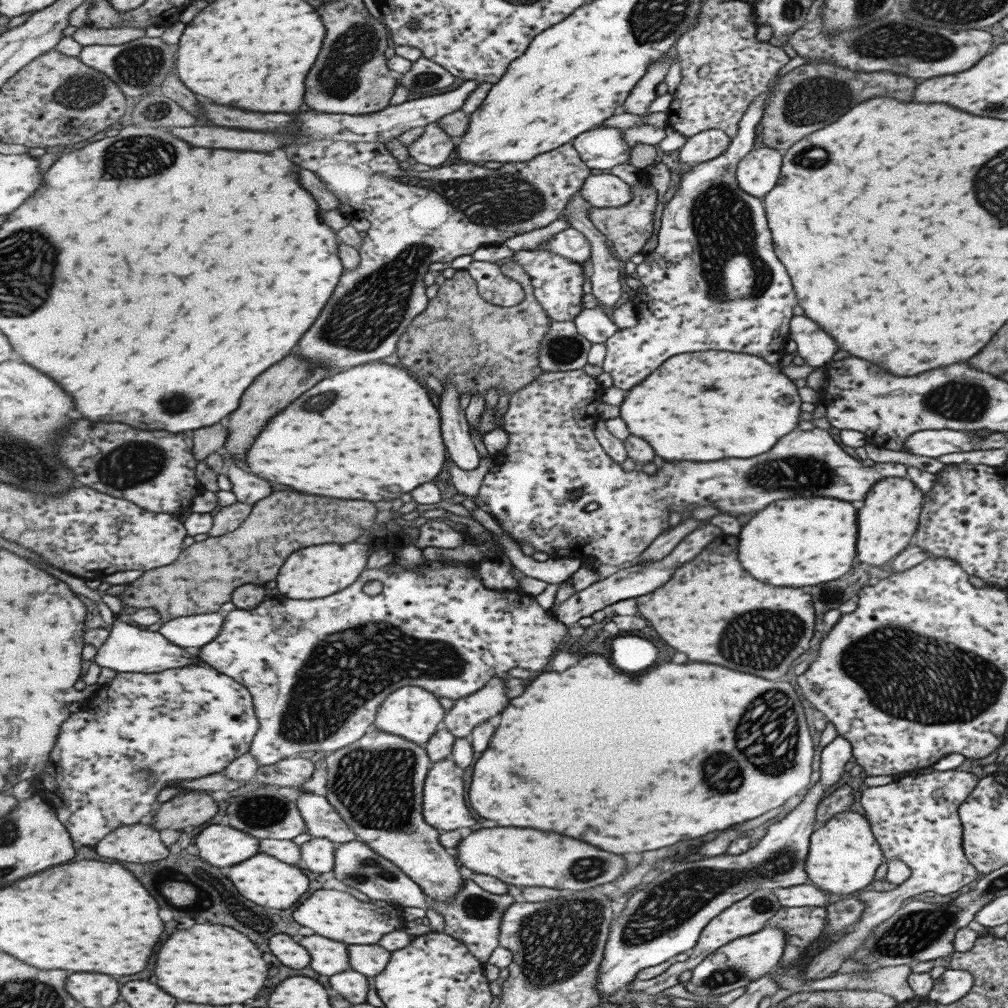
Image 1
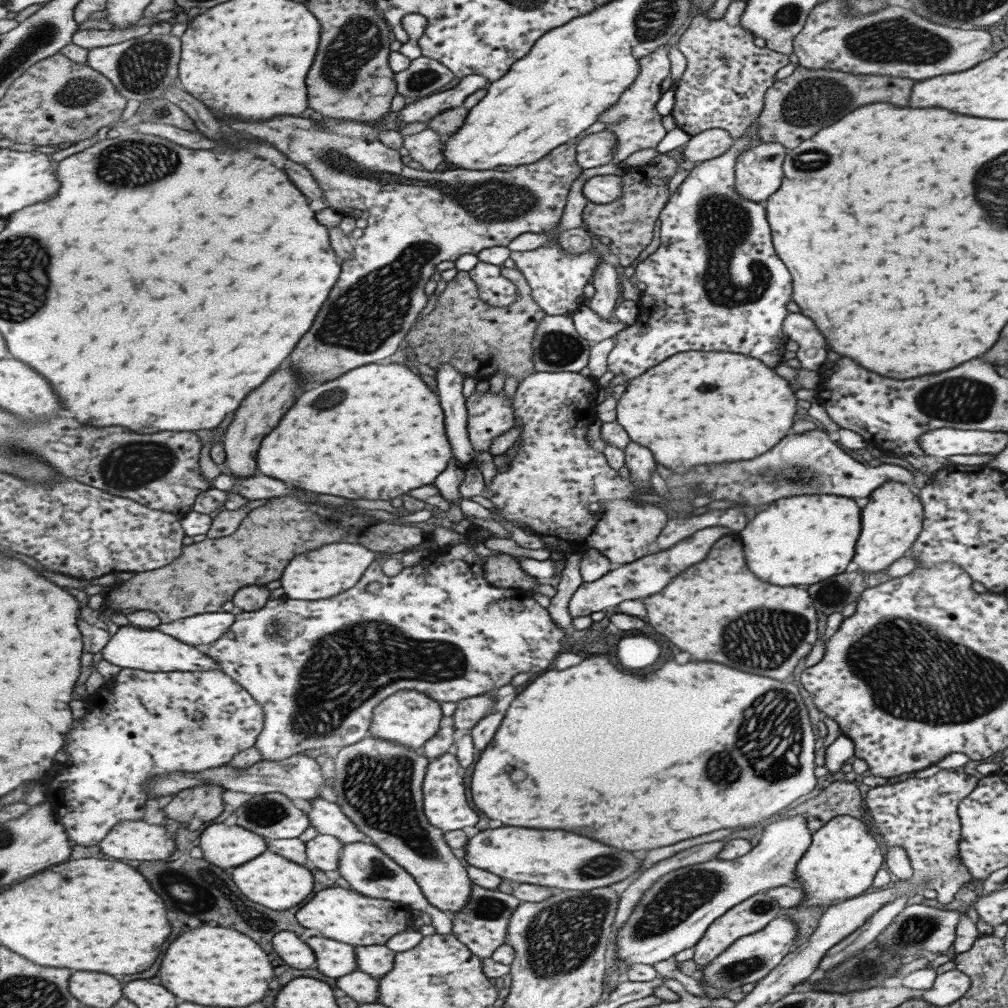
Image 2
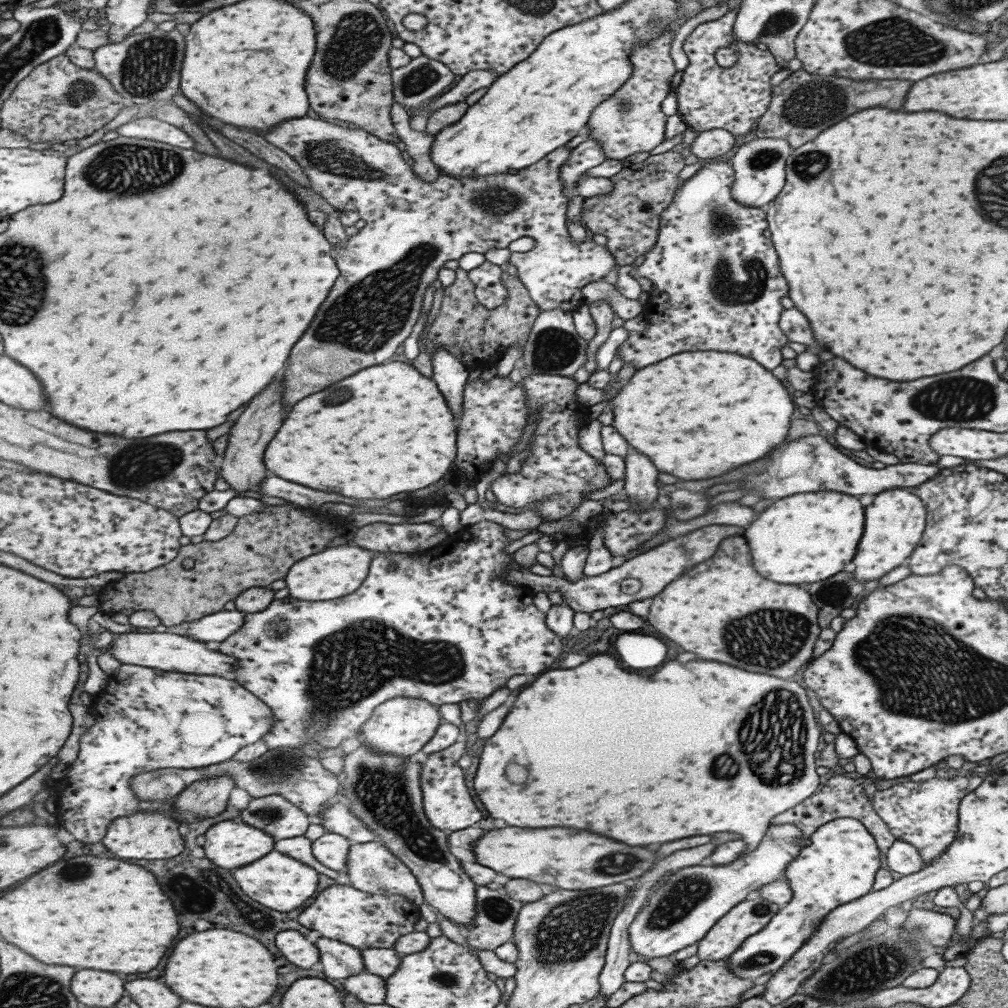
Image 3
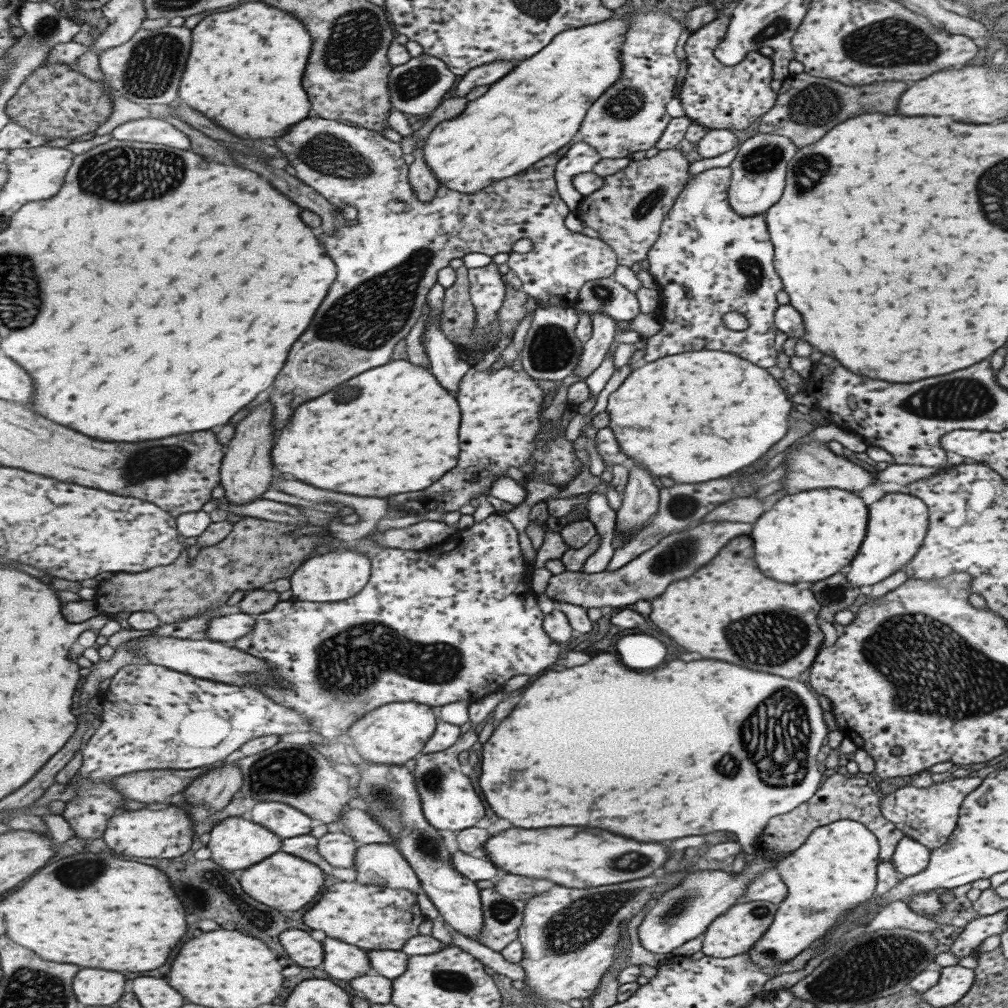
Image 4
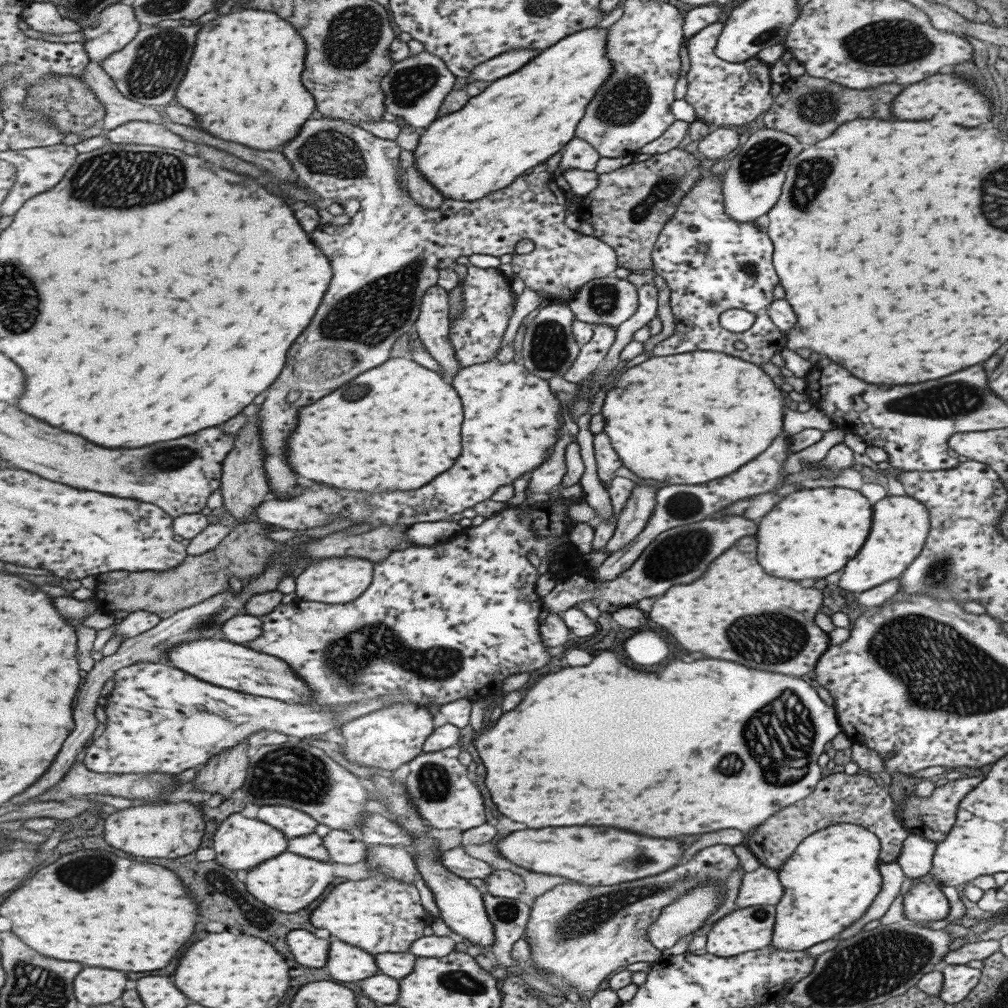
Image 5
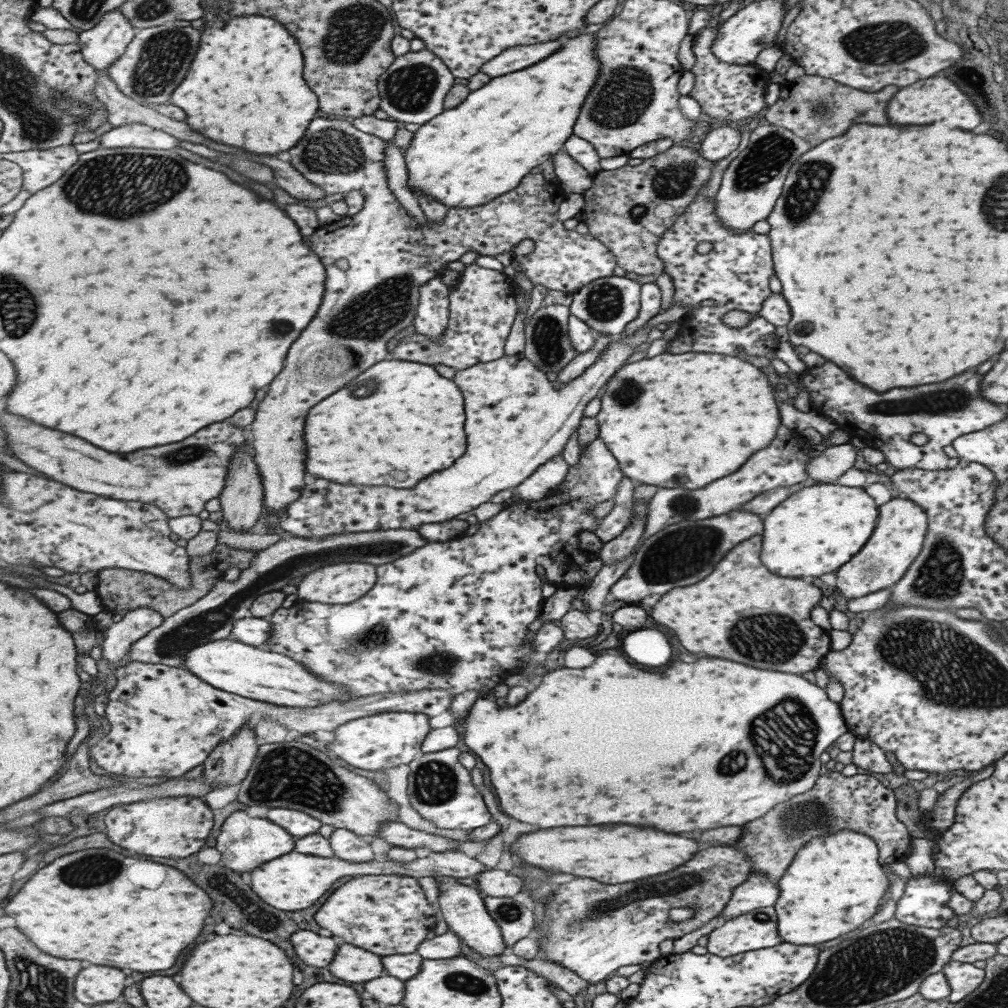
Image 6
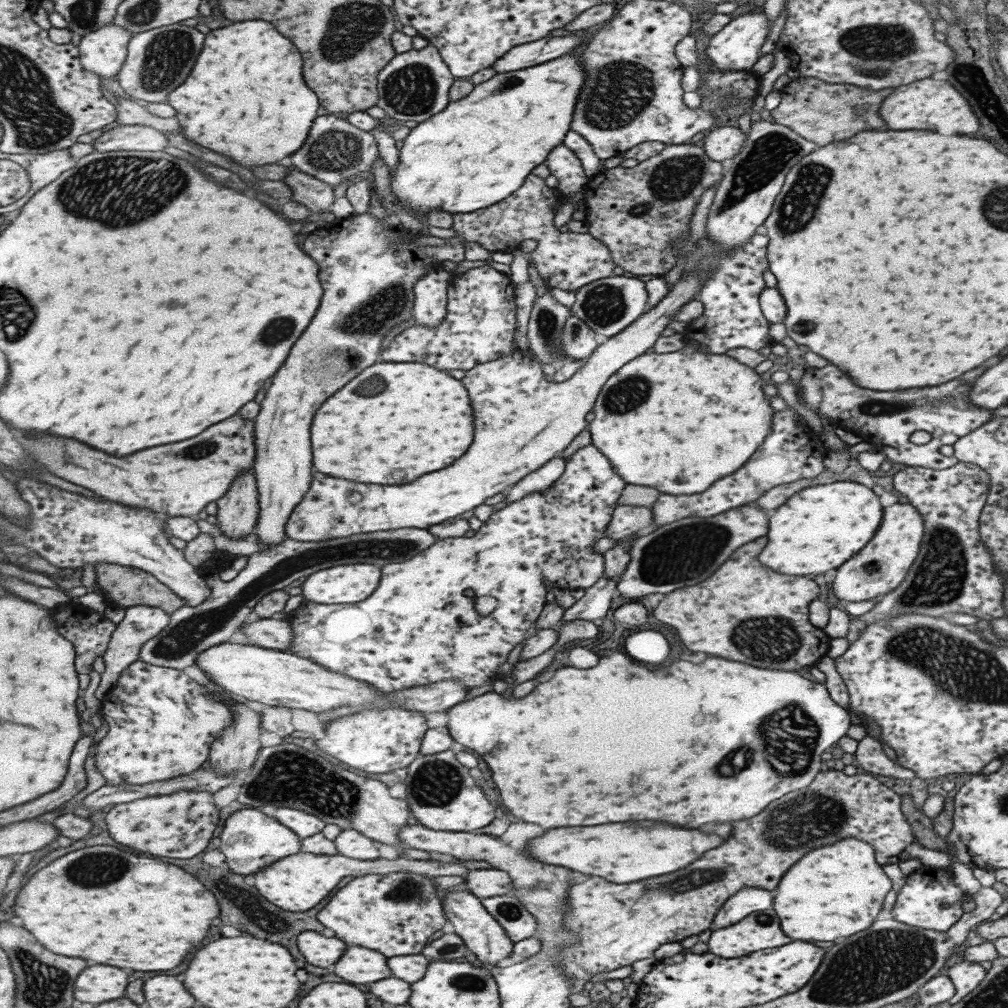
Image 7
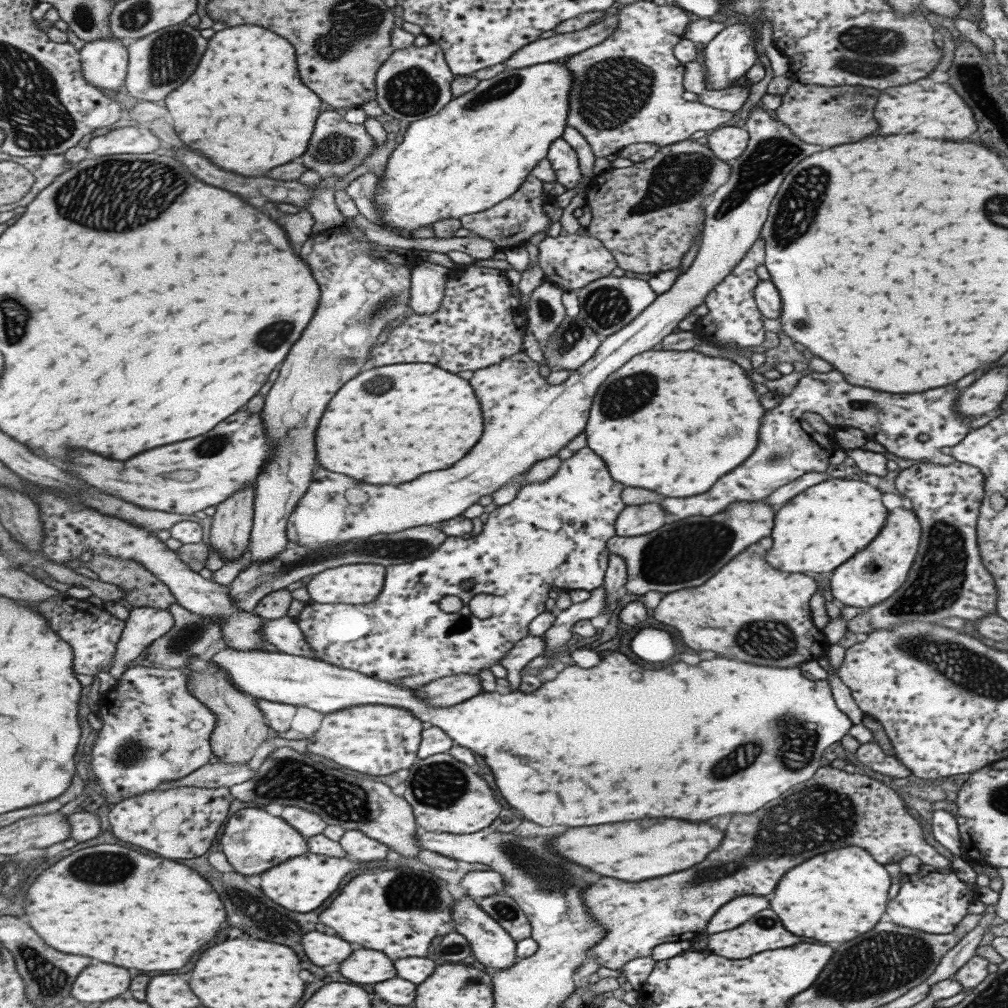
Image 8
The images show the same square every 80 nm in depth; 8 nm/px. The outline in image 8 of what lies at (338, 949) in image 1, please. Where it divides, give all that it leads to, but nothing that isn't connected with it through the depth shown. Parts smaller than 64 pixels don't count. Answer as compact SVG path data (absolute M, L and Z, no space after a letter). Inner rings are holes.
M355 950L343 964L341 974L357 984L374 984L395 978L398 972L389 956L379 950Z

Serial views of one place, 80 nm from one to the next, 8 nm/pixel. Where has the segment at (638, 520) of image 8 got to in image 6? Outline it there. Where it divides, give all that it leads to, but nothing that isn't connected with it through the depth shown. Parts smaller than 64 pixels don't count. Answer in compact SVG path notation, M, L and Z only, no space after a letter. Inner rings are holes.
M624 477L621 480L612 498L613 507L607 515L600 518L597 528L592 532L603 543L614 539L628 525L634 513L632 512L633 498L628 491L633 487L630 478Z

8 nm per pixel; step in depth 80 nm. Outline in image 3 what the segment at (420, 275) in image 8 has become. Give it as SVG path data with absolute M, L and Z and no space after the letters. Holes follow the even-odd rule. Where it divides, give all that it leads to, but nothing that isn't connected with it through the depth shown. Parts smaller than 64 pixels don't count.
M440 346L433 354L433 380L439 384L441 392L445 394L445 400L449 402L449 408L453 410L455 418L461 420L464 412L464 390L470 367L465 366L451 350Z

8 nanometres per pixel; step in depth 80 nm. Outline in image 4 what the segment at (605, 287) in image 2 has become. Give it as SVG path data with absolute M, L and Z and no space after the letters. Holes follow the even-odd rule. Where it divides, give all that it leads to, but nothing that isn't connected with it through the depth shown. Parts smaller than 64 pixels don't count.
M601 312L591 314L592 334L584 343L584 353L580 358L574 374L586 379L597 366L601 364L607 350L610 348L617 327L615 321Z

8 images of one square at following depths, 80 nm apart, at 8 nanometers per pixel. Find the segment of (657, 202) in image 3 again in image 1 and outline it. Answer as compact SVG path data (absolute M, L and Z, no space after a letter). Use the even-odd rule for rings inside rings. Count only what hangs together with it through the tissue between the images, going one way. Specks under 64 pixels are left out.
M640 169L640 176L637 186L629 186L631 190L631 201L621 207L595 208L589 206L589 220L593 226L604 236L604 239L611 242L613 255L627 266L629 256L641 250L641 246L651 236L651 214L654 213L657 202L656 192L647 182L644 169Z

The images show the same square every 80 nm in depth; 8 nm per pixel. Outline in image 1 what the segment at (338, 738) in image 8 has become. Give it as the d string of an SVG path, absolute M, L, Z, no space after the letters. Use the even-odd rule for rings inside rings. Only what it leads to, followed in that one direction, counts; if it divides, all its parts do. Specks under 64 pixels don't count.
M405 686L393 692L380 706L374 728L408 738L417 744L425 744L441 729L447 712L448 710L434 692L429 692L421 686Z

